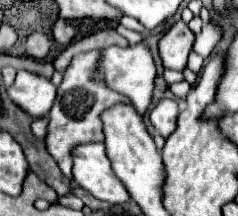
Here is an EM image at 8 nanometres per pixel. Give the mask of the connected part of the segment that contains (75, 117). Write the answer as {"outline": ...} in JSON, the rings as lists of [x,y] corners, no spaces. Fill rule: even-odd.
{"outline":[[[89,52],[83,56],[75,56],[75,60],[71,62],[71,68],[67,68],[67,72],[63,74],[63,82],[57,88],[55,104],[49,112],[49,124],[47,124],[47,136],[45,136],[47,152],[53,156],[53,160],[59,164],[63,174],[67,174],[74,185],[76,184],[72,177],[71,156],[69,156],[71,148],[83,142],[103,142],[103,124],[99,118],[101,112],[117,102],[129,102],[127,96],[103,84],[101,76],[95,70],[99,56],[101,52]]]}

